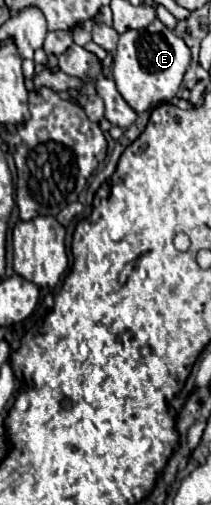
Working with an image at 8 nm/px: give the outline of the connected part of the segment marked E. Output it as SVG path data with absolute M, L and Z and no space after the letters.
M159 19L141 31L127 31L119 37L115 59L113 59L113 77L119 93L129 103L129 107L141 115L157 103L171 101L183 81L183 75L191 63L191 51L171 29L167 29Z

